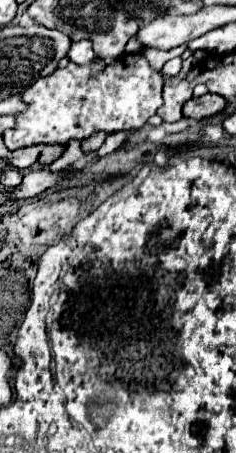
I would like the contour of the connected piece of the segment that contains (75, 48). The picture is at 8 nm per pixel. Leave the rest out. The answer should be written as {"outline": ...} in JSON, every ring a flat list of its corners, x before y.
{"outline":[[79,41,79,43,73,43,67,57,77,63,77,65,89,65,89,61,95,61,97,55,93,53,93,47,91,47,91,41]]}

